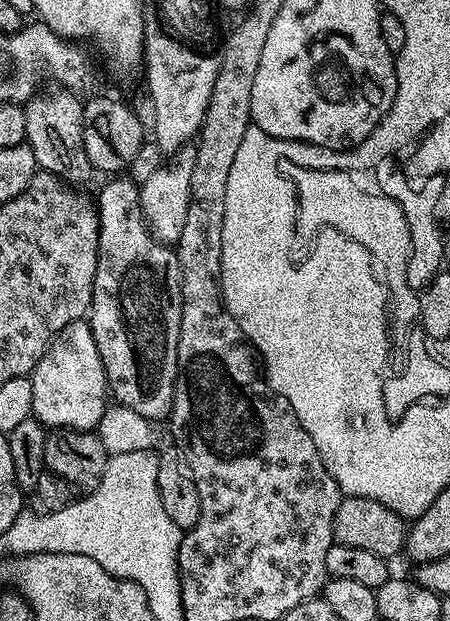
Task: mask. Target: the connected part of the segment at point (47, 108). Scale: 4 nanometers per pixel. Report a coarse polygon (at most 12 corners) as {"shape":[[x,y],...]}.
{"shape":[[79,94],[23,104],[39,170],[81,185],[94,175]]}

